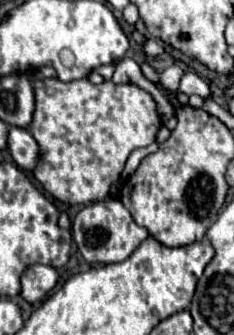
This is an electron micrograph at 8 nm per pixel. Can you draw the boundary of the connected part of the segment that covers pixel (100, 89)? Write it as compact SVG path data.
M57 78L35 82L35 112L27 126L39 144L39 162L33 176L41 186L63 204L91 204L109 196L109 186L119 178L127 156L139 146L149 146L161 128L161 118L153 98L135 84L117 86L113 82L91 84L89 80L61 82Z

